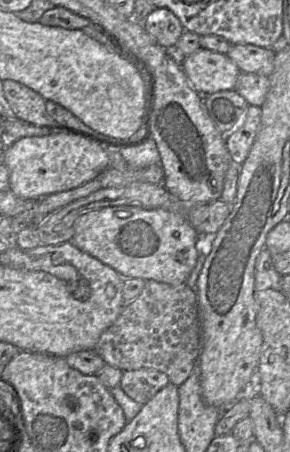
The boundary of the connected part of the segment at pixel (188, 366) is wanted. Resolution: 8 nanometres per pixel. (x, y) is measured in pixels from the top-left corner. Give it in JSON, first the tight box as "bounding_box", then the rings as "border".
{"bounding_box":[94,281,200,387],"border":[[[146,281],[140,295],[125,306],[116,321],[100,336],[94,350],[107,365],[131,371],[153,369],[166,374],[170,383],[179,387],[193,371],[200,354],[200,323],[197,295],[186,283],[172,286]]]}

